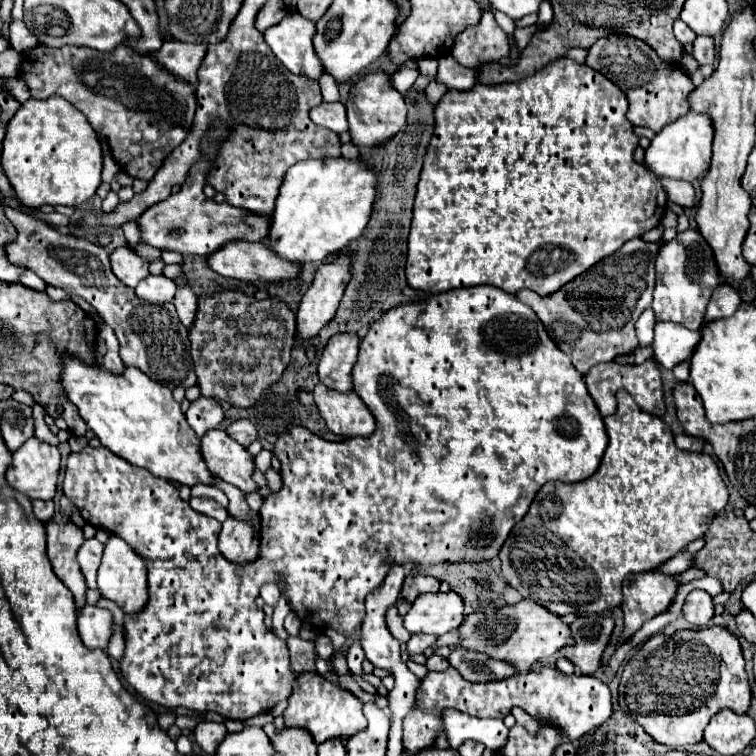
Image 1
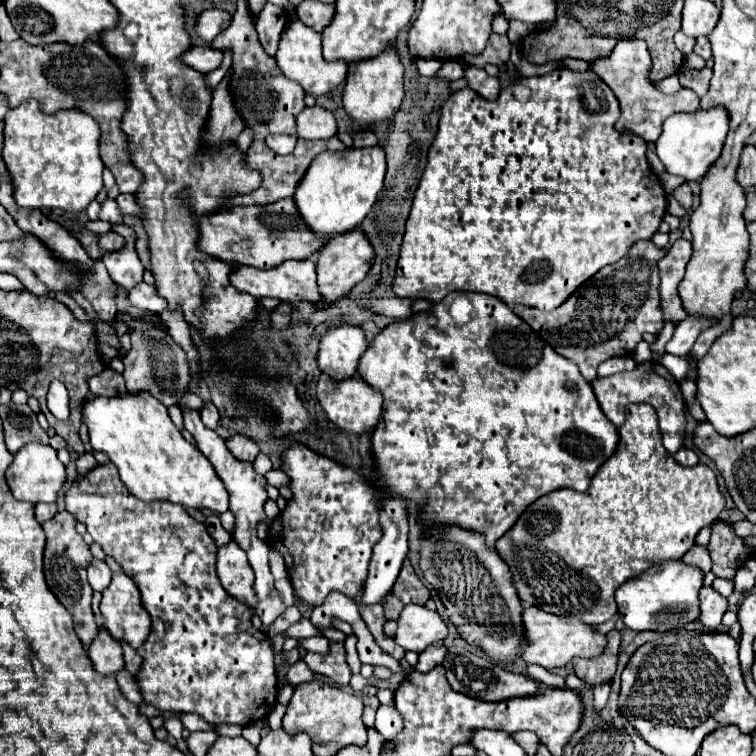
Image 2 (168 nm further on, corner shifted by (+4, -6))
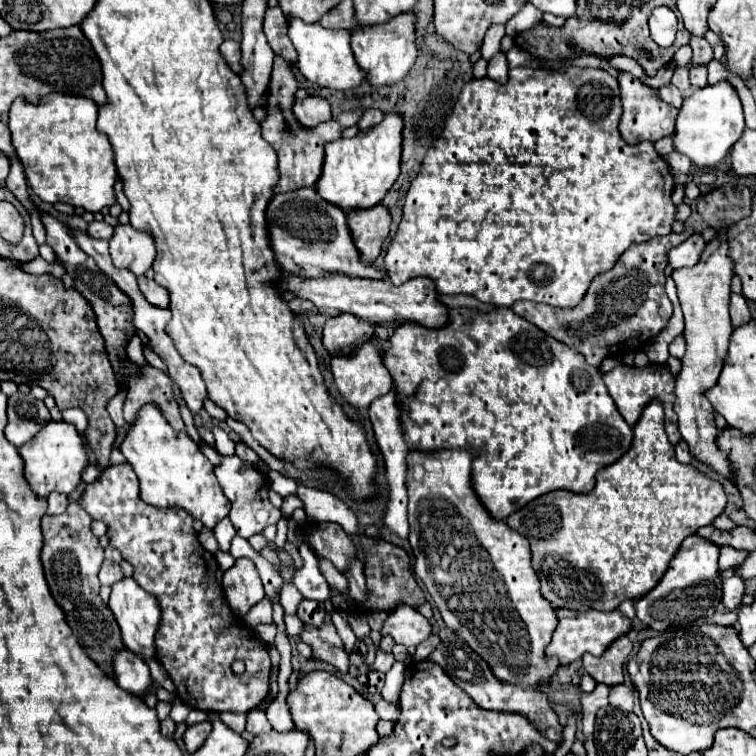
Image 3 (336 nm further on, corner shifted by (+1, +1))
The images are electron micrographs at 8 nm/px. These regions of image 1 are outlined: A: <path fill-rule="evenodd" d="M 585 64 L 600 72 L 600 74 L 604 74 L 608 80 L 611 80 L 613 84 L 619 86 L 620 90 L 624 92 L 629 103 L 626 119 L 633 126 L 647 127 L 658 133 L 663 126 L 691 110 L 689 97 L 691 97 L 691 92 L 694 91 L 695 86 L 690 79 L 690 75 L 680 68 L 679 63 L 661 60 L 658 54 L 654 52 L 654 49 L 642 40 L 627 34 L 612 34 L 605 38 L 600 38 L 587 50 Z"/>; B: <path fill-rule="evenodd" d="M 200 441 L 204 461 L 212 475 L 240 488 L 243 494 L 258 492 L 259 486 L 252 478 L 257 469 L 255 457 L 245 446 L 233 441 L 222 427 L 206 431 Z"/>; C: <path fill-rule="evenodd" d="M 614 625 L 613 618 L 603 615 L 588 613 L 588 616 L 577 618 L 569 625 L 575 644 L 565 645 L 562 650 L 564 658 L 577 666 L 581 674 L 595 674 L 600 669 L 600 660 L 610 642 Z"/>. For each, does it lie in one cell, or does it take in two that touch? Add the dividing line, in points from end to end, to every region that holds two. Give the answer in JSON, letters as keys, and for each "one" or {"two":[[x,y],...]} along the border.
{"A":"one","B":"one","C":"one"}

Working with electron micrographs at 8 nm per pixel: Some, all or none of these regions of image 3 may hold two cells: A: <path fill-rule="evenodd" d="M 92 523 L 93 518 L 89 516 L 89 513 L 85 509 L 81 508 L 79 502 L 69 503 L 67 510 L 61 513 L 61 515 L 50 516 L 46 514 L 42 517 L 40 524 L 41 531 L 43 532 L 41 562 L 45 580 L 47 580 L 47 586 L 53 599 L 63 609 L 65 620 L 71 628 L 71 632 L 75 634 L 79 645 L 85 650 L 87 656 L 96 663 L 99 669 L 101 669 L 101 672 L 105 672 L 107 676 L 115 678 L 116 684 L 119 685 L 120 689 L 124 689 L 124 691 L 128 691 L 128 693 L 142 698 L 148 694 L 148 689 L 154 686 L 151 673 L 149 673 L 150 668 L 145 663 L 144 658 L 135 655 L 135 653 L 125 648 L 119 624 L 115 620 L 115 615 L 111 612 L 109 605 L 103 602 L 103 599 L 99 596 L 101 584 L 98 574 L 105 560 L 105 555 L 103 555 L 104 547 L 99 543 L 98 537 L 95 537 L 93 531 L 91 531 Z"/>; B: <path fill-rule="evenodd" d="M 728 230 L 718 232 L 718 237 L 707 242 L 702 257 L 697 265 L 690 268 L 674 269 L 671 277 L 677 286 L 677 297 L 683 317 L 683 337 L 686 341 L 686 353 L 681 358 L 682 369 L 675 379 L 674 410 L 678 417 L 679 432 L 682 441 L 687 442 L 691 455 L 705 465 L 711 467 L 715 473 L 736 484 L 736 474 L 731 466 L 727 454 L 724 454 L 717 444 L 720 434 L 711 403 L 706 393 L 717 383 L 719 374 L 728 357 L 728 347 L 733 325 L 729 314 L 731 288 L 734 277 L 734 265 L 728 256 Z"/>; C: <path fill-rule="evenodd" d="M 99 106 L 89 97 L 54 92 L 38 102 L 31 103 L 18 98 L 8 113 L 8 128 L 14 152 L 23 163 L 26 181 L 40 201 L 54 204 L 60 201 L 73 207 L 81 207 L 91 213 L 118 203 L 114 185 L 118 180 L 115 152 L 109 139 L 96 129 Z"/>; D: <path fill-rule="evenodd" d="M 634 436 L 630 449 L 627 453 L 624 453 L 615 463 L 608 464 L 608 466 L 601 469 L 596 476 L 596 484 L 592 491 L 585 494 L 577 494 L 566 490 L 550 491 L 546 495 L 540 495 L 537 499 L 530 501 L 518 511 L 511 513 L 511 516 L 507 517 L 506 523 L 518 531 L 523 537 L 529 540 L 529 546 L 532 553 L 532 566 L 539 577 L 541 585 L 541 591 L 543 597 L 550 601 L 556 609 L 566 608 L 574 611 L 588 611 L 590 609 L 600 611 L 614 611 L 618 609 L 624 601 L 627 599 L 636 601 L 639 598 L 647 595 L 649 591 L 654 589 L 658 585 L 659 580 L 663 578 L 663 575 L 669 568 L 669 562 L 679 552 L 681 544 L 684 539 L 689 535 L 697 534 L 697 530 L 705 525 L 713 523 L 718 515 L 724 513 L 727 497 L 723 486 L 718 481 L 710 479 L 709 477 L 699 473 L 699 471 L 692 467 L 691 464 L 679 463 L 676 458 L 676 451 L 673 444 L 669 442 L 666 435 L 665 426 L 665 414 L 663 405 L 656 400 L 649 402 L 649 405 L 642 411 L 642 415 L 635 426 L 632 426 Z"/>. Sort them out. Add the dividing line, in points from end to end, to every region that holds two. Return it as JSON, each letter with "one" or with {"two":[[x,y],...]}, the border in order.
{"A":{"two":[[124,648],[120,649],[111,660],[114,677]]},"B":"one","C":"one","D":"one"}

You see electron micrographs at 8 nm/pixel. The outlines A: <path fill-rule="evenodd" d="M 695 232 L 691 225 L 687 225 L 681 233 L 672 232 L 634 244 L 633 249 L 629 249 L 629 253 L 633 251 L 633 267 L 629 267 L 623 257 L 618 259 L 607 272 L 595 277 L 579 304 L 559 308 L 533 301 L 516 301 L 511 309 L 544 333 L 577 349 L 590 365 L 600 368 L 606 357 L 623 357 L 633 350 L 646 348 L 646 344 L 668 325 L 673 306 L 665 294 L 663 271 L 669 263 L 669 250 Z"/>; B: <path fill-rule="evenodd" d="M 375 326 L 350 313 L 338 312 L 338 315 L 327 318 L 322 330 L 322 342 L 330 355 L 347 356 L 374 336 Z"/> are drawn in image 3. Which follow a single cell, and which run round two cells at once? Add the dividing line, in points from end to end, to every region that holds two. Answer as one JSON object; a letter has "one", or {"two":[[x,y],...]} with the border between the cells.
{"A":"one","B":"one"}

